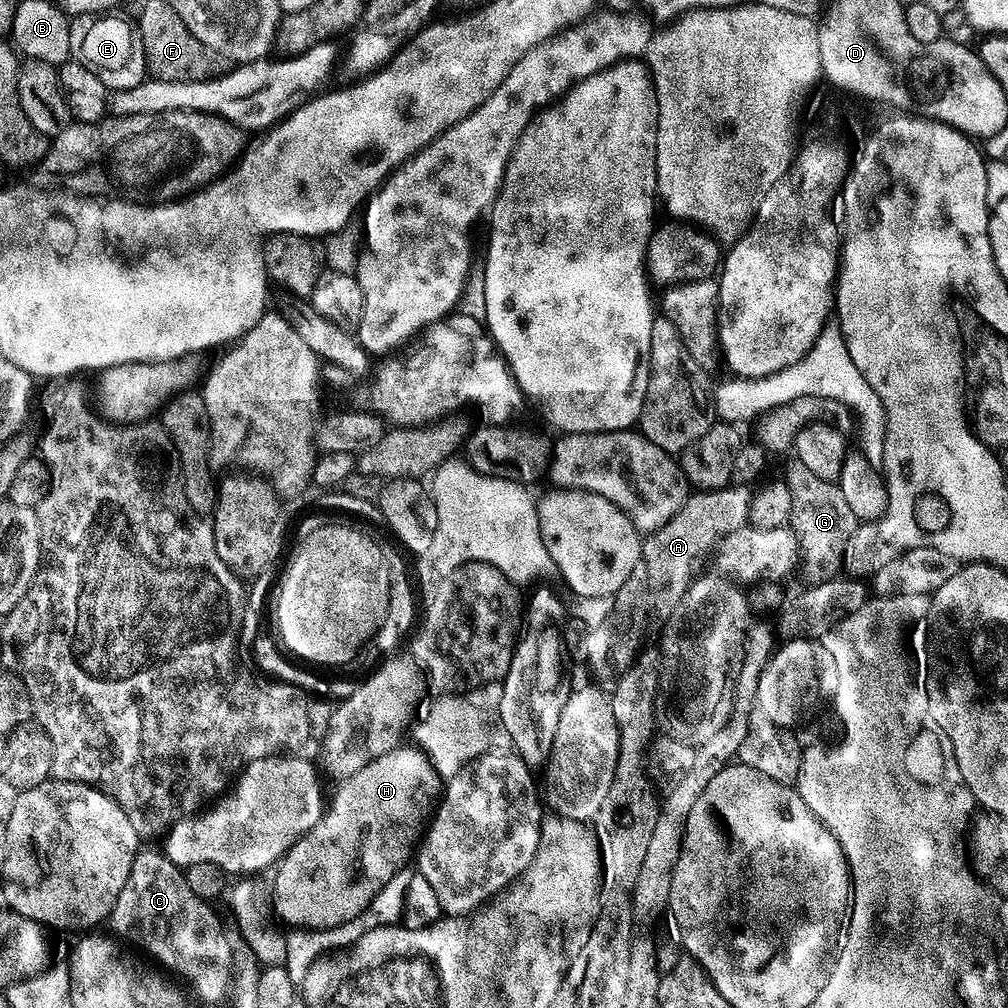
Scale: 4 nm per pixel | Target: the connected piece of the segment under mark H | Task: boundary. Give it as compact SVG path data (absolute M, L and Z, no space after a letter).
M400 746L391 752L387 752L385 756L379 756L376 760L371 760L366 766L362 766L362 770L358 770L352 776L349 776L339 787L340 789L333 796L331 793L330 807L325 811L322 819L306 835L300 837L295 846L276 864L277 881L274 882L273 886L271 911L282 923L289 924L287 926L289 929L319 930L333 928L339 924L350 922L355 916L365 912L370 906L374 894L378 894L378 890L382 890L382 886L386 886L386 882L390 882L390 878L394 878L397 870L409 863L410 857L413 855L414 849L425 831L426 821L434 808L432 792L439 793L441 791L442 780L441 777L437 776L436 769L428 763L427 759L415 747L409 746L409 748L406 748L406 746Z

